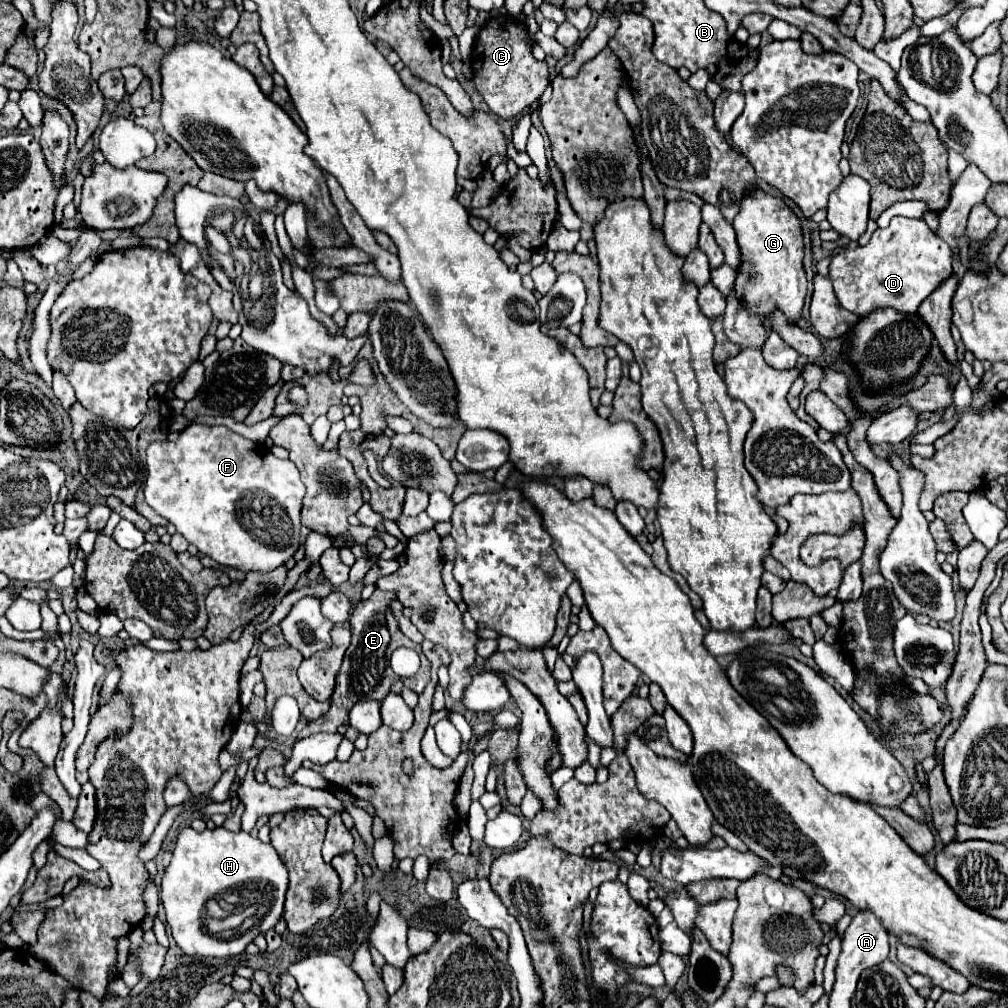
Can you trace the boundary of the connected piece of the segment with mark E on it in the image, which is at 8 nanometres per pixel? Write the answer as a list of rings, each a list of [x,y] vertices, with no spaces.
[[[375,589],[375,593],[367,601],[361,601],[355,607],[355,611],[351,615],[351,633],[353,633],[353,639],[351,639],[349,649],[345,651],[345,659],[343,659],[341,671],[337,675],[337,687],[335,687],[333,697],[331,697],[331,707],[329,707],[329,711],[325,715],[321,715],[321,719],[309,721],[303,727],[303,731],[299,733],[297,741],[301,741],[303,737],[313,735],[317,731],[335,733],[339,725],[345,725],[349,721],[347,709],[351,709],[359,699],[377,699],[377,701],[381,701],[389,693],[391,683],[399,681],[399,677],[393,673],[393,669],[389,665],[389,657],[391,657],[391,653],[397,647],[411,647],[411,649],[415,649],[421,655],[421,667],[417,671],[417,677],[413,679],[415,693],[421,693],[425,689],[425,685],[429,683],[429,671],[431,671],[429,661],[423,657],[421,647],[417,643],[409,641],[401,633],[401,629],[397,627],[397,621],[393,617],[393,613],[389,611],[389,601],[391,599],[395,599],[395,595],[385,593],[381,589]]]

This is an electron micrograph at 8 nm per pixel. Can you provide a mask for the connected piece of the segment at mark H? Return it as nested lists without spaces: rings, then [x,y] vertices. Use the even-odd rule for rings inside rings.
[[[187,827],[179,833],[173,859],[165,869],[161,883],[161,901],[167,913],[167,925],[171,927],[173,939],[183,949],[185,955],[201,955],[201,957],[231,957],[243,953],[247,943],[251,943],[259,933],[275,927],[283,913],[283,901],[287,891],[287,869],[281,863],[275,849],[245,831],[227,831],[223,827],[215,827],[213,831],[205,829],[197,833]],[[247,885],[239,897],[239,917],[249,923],[241,923],[239,929],[225,929],[223,937],[211,935],[205,929],[203,907],[207,899],[217,893]]]

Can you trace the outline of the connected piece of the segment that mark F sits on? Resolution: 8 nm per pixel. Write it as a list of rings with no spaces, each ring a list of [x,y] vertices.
[[[193,423],[177,441],[151,443],[147,449],[147,505],[175,525],[177,533],[195,545],[201,555],[245,573],[273,571],[295,555],[303,543],[299,517],[303,495],[305,485],[299,479],[297,467],[289,459],[277,459],[263,443],[249,441],[225,425]]]

